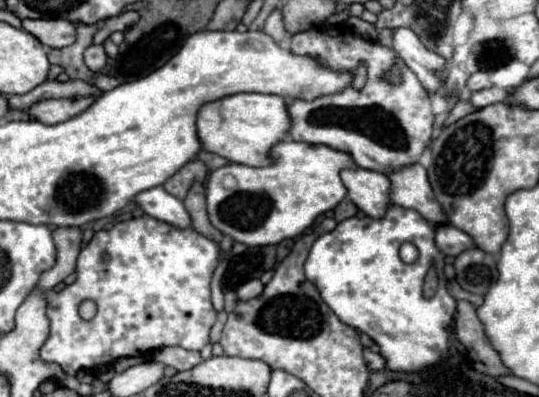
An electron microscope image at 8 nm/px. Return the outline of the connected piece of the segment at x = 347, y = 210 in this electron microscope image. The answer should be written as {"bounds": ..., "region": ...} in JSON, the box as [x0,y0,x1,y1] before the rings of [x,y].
{"bounds":[333,197,357,221],"region":[[[345,197],[335,209],[333,209],[333,217],[335,217],[335,221],[345,221],[345,219],[349,219],[349,217],[353,217],[355,213],[357,213],[357,207]]]}

